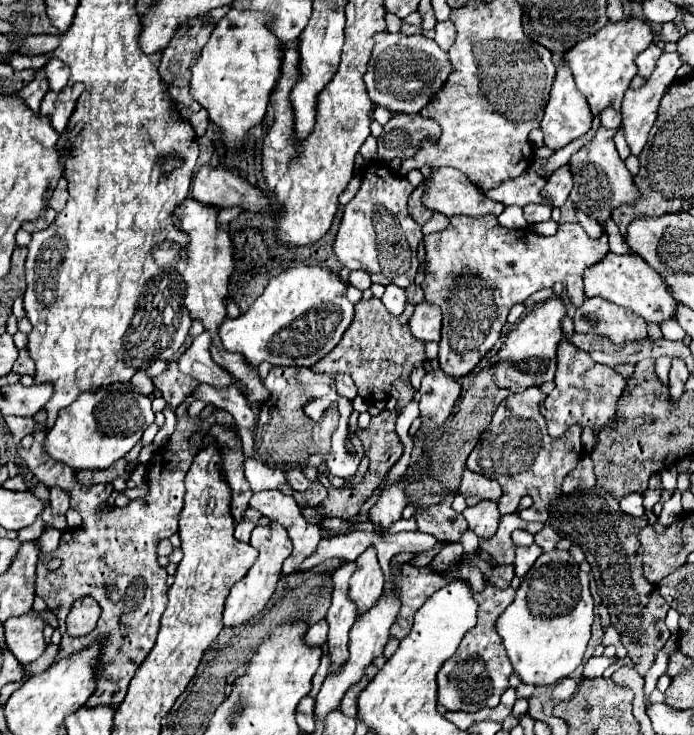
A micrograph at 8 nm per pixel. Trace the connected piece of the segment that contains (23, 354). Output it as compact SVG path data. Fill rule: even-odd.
M26 348L20 350L20 356L18 356L12 372L14 372L14 374L20 374L20 376L22 376L22 374L30 374L30 376L32 376L32 374L34 374L34 362L30 360Z

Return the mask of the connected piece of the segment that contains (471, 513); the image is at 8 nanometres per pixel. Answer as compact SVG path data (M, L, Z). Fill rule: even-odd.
M482 500L476 506L466 508L462 514L464 514L464 518L468 520L468 526L476 532L478 538L490 538L498 530L500 512L498 512L496 502Z

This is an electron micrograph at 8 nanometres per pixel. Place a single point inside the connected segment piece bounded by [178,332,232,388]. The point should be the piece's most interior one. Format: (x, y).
(196, 361)

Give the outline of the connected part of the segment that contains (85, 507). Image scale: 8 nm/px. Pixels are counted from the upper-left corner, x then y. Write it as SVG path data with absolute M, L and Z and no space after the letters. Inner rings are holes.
M216 410L208 418L190 418L188 414L176 416L176 428L168 442L160 446L152 460L148 462L148 474L146 484L148 492L142 498L130 500L124 508L112 508L106 510L108 498L114 492L112 484L96 484L96 486L82 486L78 484L74 470L66 468L66 464L58 464L58 460L50 460L46 452L42 452L42 436L46 432L40 428L40 424L34 418L20 418L20 416L4 416L8 430L14 436L14 444L22 460L28 464L28 468L34 472L34 476L46 484L46 486L60 486L70 494L72 508L80 512L82 526L66 530L60 538L60 546L52 552L52 556L62 558L62 566L56 572L48 572L46 564L50 554L38 552L38 578L36 578L36 596L40 596L58 616L62 644L60 654L56 660L62 660L82 648L86 648L90 642L100 638L102 634L108 636L104 650L102 650L102 676L98 680L96 692L90 696L86 706L118 706L126 692L128 684L134 678L138 666L144 662L144 658L150 654L156 642L156 634L160 628L162 612L168 604L168 584L166 584L166 570L160 568L156 562L156 546L162 538L170 538L178 532L178 514L182 510L184 500L184 476L190 468L194 456L206 448L210 442L216 442L208 432L214 424L220 424L224 428L234 428L234 418L224 412ZM26 434L34 434L34 442L30 448L24 448L20 440ZM194 434L202 436L202 446L192 446L190 438ZM84 596L92 596L100 604L100 620L96 628L86 636L70 636L66 632L66 616L72 608L72 604Z

